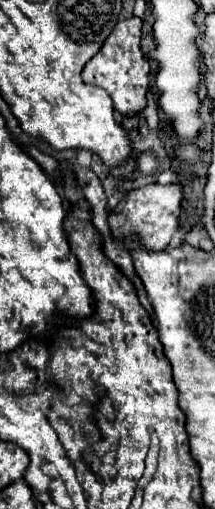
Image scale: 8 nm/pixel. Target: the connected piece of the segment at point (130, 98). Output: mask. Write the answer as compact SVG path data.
M136 16L118 22L118 26L114 26L114 30L110 32L110 38L106 38L106 42L102 44L102 50L98 50L98 54L94 54L94 58L82 70L82 80L86 84L104 88L112 98L114 108L124 116L132 116L146 106L150 64L140 50L140 28L142 20Z

